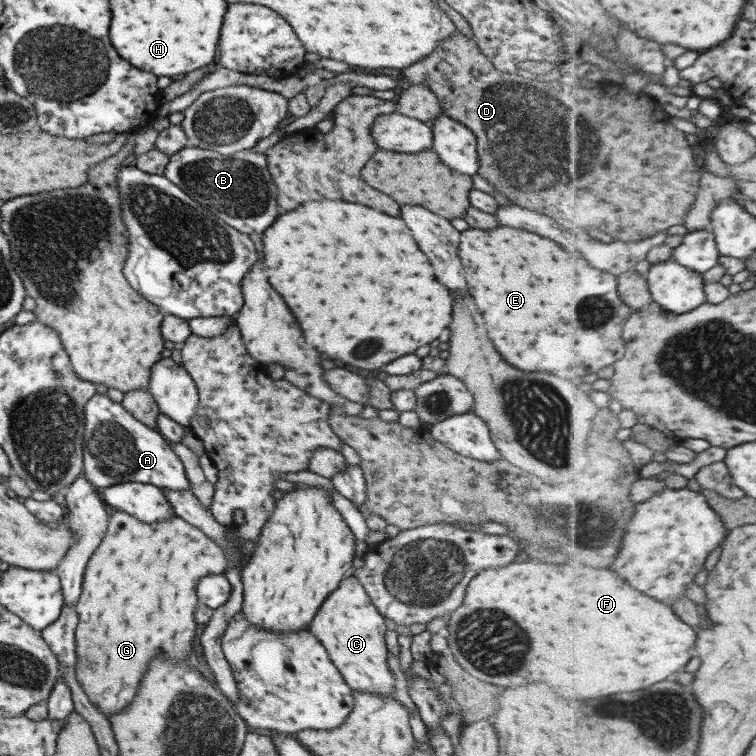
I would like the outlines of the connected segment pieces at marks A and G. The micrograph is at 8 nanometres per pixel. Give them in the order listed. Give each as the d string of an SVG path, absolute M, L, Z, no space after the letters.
M96 393L86 403L84 412L82 474L98 492L102 494L106 487L125 482L153 484L171 491L190 489L183 462L172 450L170 442L136 420L122 403L112 401L106 394Z
M116 511L109 518L102 542L88 560L81 595L75 604L79 616L75 630L77 679L89 701L107 718L133 702L150 660L162 657L178 662L193 658L192 640L197 625L193 614L200 604L195 593L198 581L203 576L224 573L226 568L225 552L182 517L174 515L162 523L143 523L131 514Z

